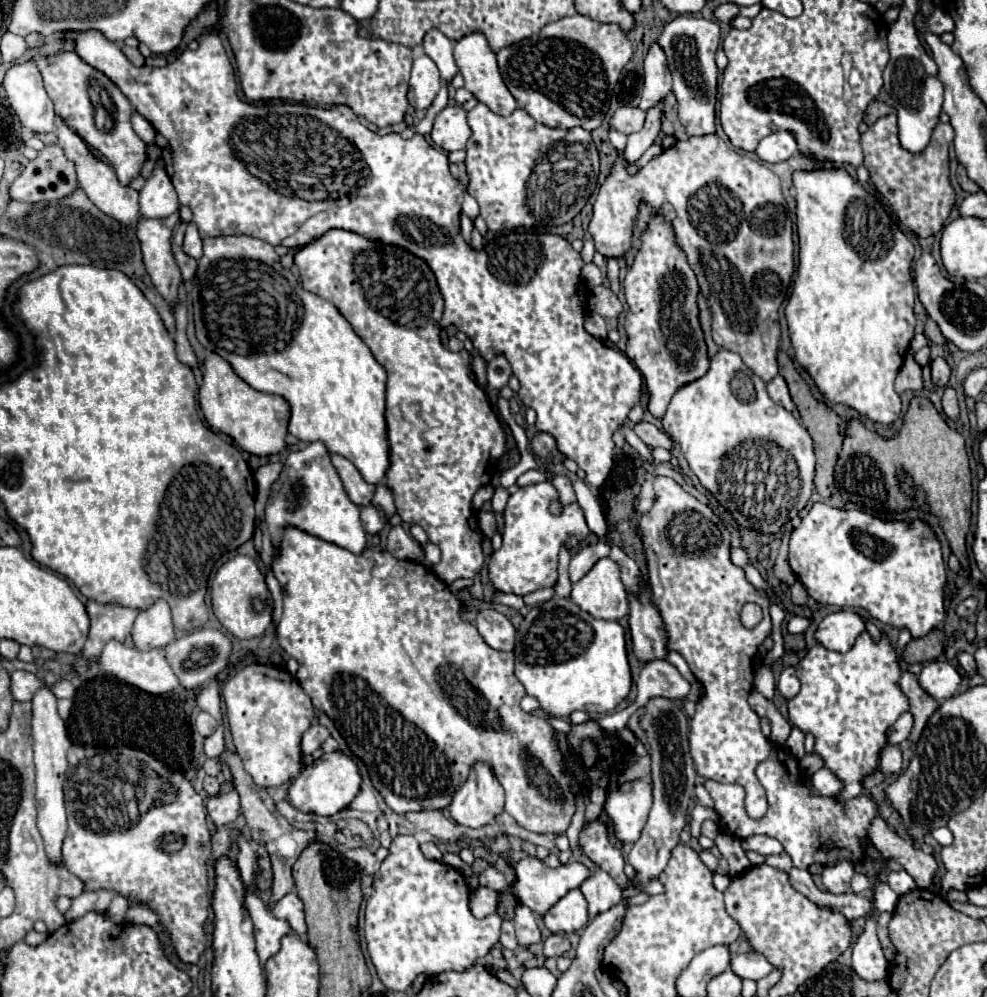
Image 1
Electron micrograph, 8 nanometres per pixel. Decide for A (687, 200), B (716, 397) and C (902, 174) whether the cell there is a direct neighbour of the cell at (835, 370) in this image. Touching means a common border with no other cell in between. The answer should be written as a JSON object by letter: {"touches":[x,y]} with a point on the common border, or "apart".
{"A":{"touches":[790,285]},"B":"apart","C":{"touches":[895,218]}}

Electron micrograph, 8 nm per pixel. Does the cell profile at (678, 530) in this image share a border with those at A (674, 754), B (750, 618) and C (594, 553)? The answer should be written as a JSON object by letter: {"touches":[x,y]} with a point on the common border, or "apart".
{"A":{"touches":[689,750]},"B":{"touches":[761,618]},"C":"apart"}

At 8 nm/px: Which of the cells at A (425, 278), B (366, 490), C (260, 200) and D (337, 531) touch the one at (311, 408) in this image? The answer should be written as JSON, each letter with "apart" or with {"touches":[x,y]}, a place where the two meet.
{"A":{"touches":[371,353]},"B":{"touches":[355,467]},"C":{"touches":[241,234]},"D":{"touches":[322,442]}}

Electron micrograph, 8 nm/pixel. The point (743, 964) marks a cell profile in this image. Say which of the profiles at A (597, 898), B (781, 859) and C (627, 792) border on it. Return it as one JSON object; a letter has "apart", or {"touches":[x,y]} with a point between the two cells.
{"A":"apart","B":"apart","C":"apart"}

